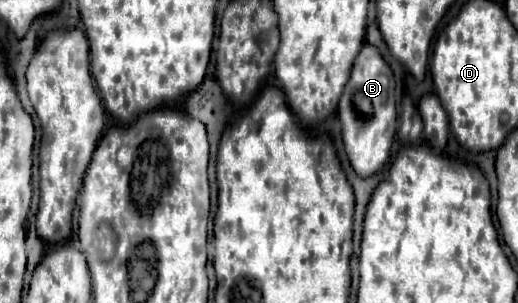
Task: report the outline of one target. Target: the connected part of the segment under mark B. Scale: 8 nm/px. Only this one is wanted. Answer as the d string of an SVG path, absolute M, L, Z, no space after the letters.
M365 44L355 60L351 78L339 100L339 120L345 152L357 176L369 178L383 170L391 160L391 144L397 128L395 80L389 66L371 44Z

